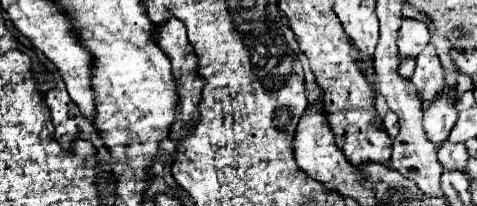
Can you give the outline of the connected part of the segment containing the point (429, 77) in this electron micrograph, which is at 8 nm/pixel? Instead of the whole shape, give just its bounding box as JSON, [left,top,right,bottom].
[411,44,445,104]

